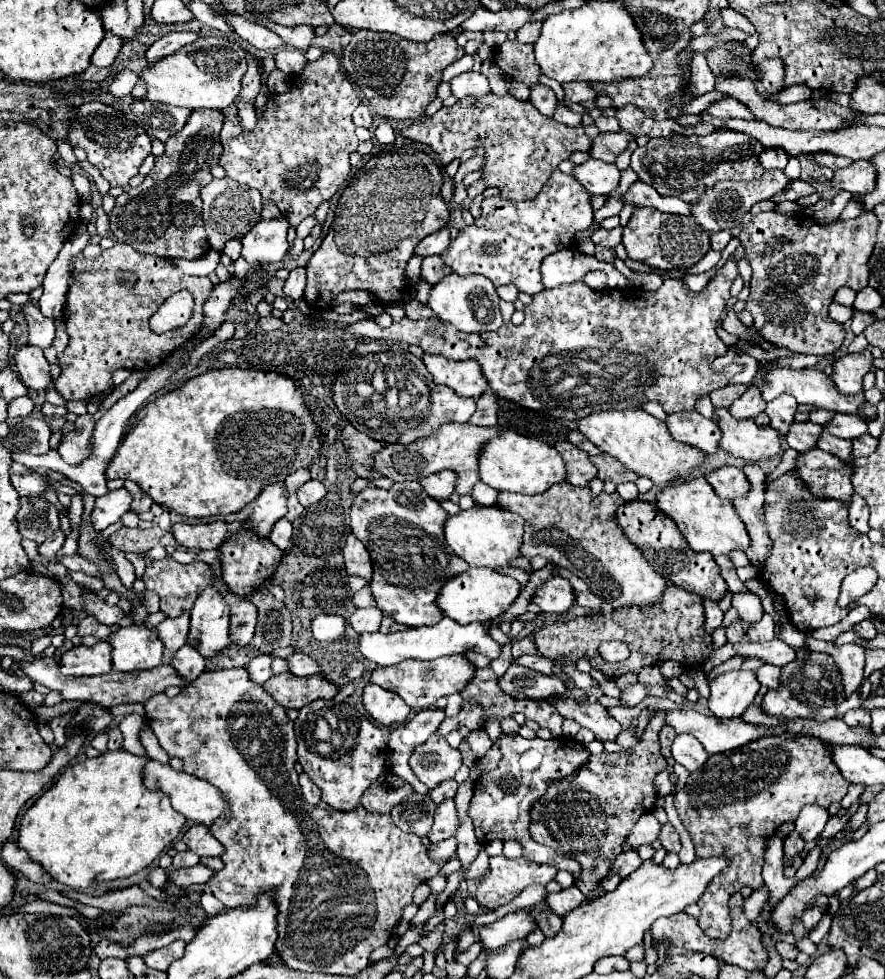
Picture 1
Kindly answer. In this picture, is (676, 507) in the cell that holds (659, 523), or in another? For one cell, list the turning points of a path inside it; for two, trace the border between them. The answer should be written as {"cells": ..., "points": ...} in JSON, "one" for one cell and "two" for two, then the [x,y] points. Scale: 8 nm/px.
{"cells":"two","points":[[655,502],[656,507],[663,514],[668,514],[668,517],[676,522],[680,533],[683,534],[688,545],[693,550],[711,553],[714,557]]}

